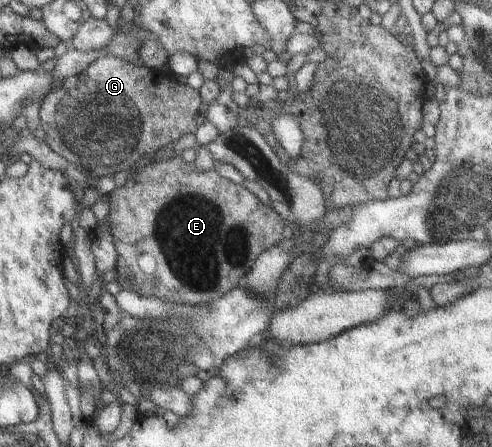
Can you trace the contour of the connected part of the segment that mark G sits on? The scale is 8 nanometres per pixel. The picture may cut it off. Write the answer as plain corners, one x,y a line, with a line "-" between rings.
103,55
103,57
95,59
82,73
67,77
59,89
53,89
51,93
47,93
47,97
43,99
39,111
39,134
54,153
61,155
61,157
71,162
74,166
83,167
83,171
85,171
87,175
91,175
91,177
102,177
117,174
119,171
129,170
143,155
157,151
157,149
162,149
162,147
168,143
173,144
185,134
194,133
197,126
195,119
197,115
200,115
199,107
201,107
201,105
202,100
197,89
193,89
193,87
189,87
187,84
180,83
177,77
163,72
161,68
135,65
135,63
131,63
131,61
125,61
125,59
113,57
113,55

